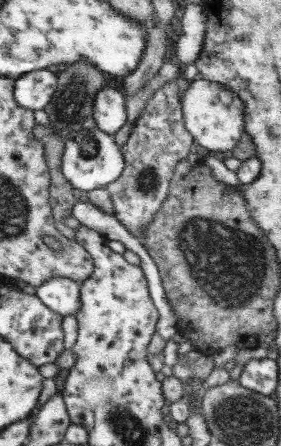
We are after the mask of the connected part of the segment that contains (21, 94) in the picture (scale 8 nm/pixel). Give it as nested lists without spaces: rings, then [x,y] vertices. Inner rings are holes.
[[[41,69],[16,80],[16,99],[21,107],[33,111],[47,108],[58,91],[58,75]]]

